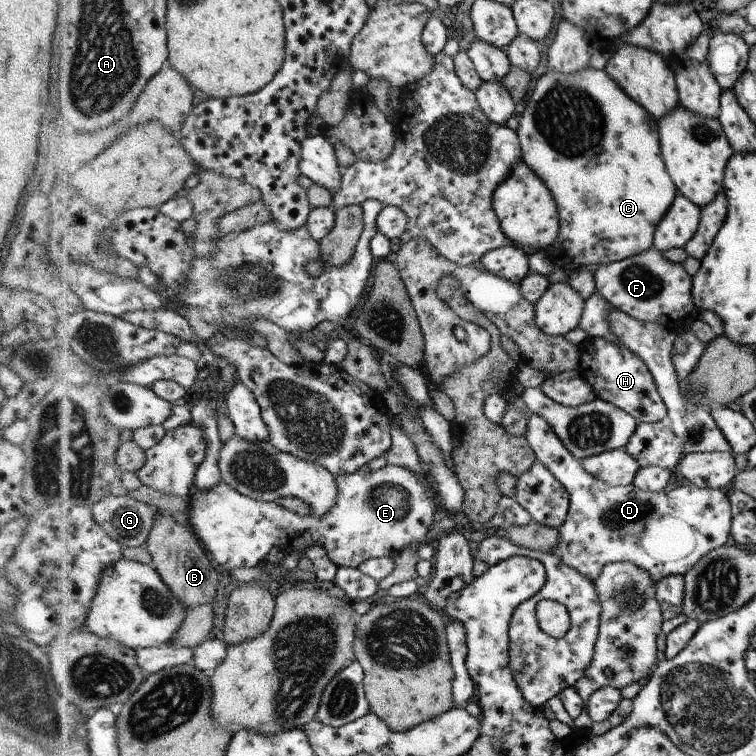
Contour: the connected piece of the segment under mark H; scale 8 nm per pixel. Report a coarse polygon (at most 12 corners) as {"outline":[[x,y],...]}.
{"outline":[[602,337],[579,344],[598,397],[657,423],[667,404],[643,359]]}

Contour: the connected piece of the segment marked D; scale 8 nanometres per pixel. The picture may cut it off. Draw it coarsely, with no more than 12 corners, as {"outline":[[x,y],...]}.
{"outline":[[542,416],[525,437],[570,495],[554,554],[656,583],[728,542],[722,490],[644,492],[584,470]]}

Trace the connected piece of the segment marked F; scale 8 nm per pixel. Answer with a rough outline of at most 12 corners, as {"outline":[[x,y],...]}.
{"outline":[[656,248],[595,268],[595,289],[636,320],[698,317],[684,266]]}

